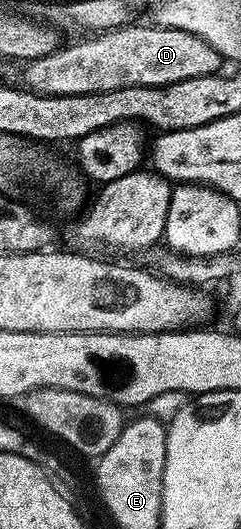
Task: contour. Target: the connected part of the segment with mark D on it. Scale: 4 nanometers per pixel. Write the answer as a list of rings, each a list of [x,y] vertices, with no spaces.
[[[139,25],[101,32],[88,37],[87,42],[26,61],[24,85],[38,94],[94,94],[123,86],[171,86],[222,69],[223,57],[207,39],[187,31]]]

